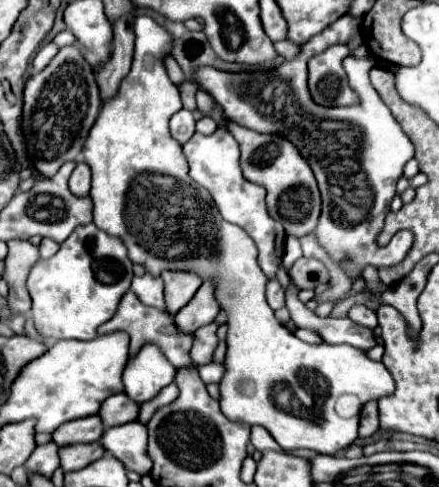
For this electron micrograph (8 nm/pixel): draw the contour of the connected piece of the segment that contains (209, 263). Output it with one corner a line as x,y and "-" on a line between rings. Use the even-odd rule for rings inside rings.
136,16
134,34
136,48
130,74
122,80
120,92
102,104
100,116
82,148
82,162
92,170
90,198
96,204
94,224
108,236
120,238
132,264
144,266
152,276
160,276
164,270
180,270
196,272
204,282
212,282
214,296
220,310
226,312
228,326
224,358
226,372
220,380
220,410
228,420
248,426
264,426
284,450
310,448
320,454
336,454
358,438
358,416
362,404
392,394
394,380
382,362
370,360
362,350
344,344
306,344
274,318
274,310
268,306
264,296
268,278
256,264
256,244
252,244
252,238
240,232
240,228
228,224
220,216
210,192
188,176
188,162
182,144
170,136
168,120
182,108
178,88
168,78
162,64
164,56
170,52
170,36
150,16
-
264,390
286,390
288,394
264,394

